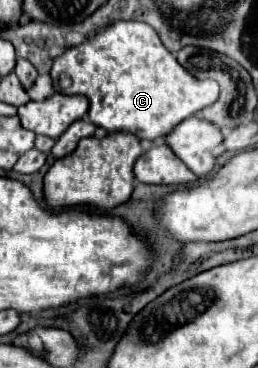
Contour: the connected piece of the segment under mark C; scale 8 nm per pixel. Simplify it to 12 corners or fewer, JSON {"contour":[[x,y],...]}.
{"contour":[[117,21],[53,61],[105,131],[157,139],[219,97]]}

